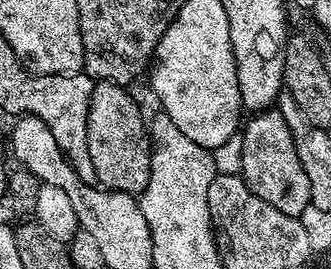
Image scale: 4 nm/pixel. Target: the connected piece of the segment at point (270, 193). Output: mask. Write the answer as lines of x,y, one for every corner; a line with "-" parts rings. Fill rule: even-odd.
277,110
259,112
245,121
241,137
244,158
240,175
252,194
264,198
268,206
276,206
280,214
301,217
303,210
310,207
308,174
304,174
304,166
300,166
296,142
292,142
288,122
284,122

